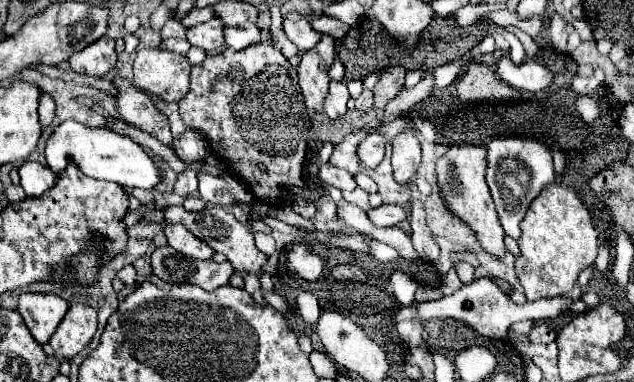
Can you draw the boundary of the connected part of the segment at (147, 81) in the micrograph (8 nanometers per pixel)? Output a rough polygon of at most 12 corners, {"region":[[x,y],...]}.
{"region":[[140,49],[134,79],[164,101],[188,93],[190,63]]}

